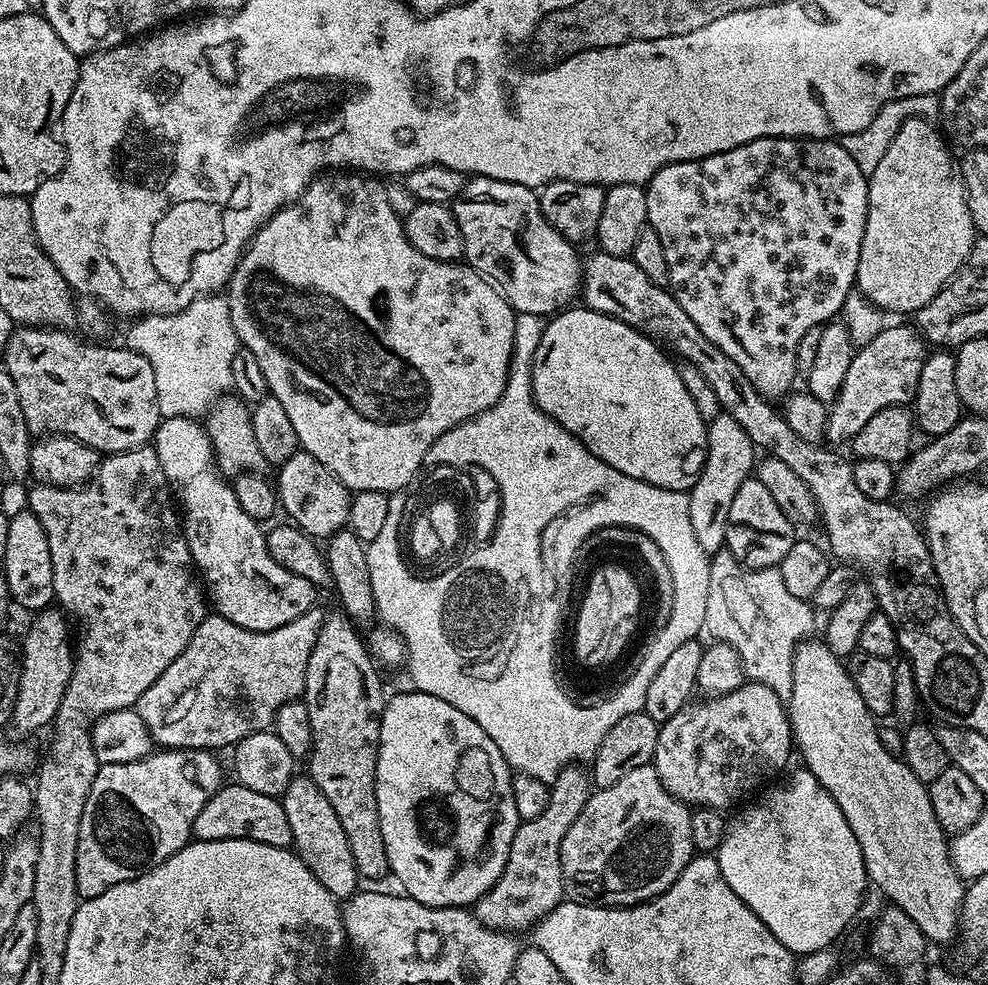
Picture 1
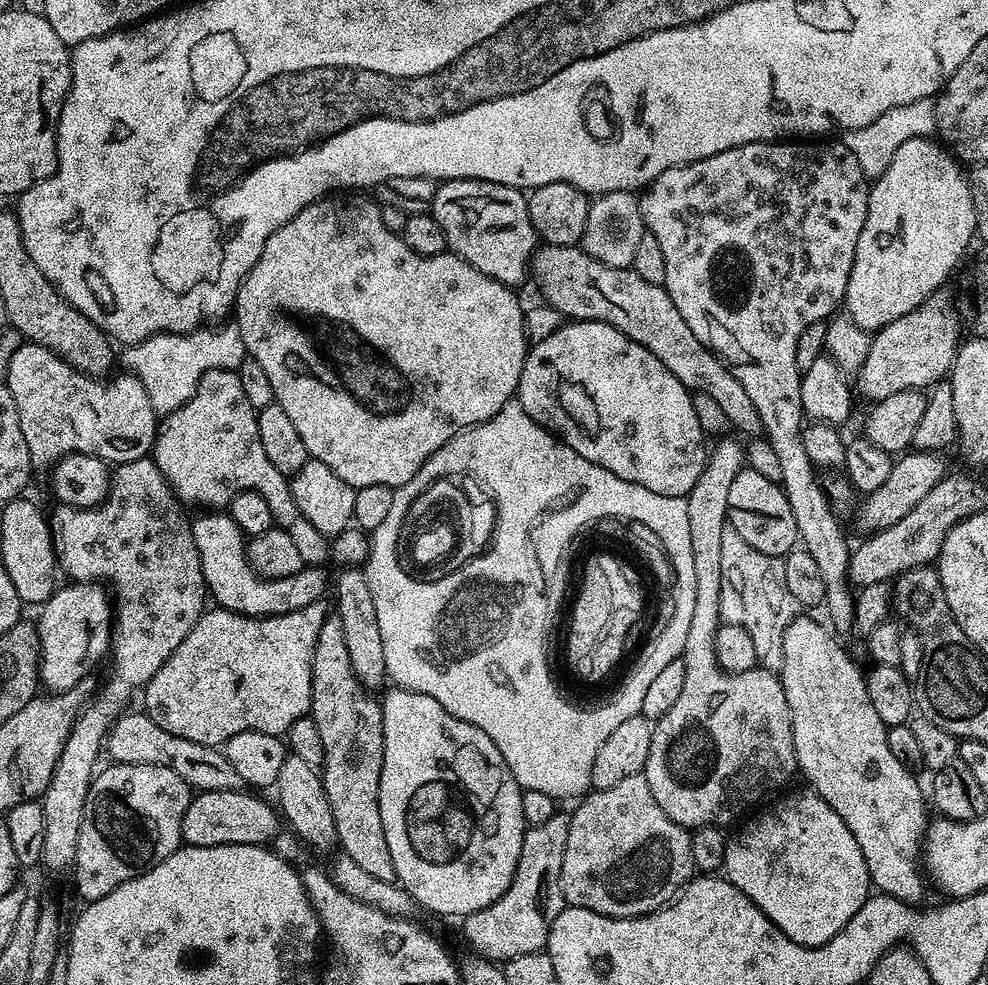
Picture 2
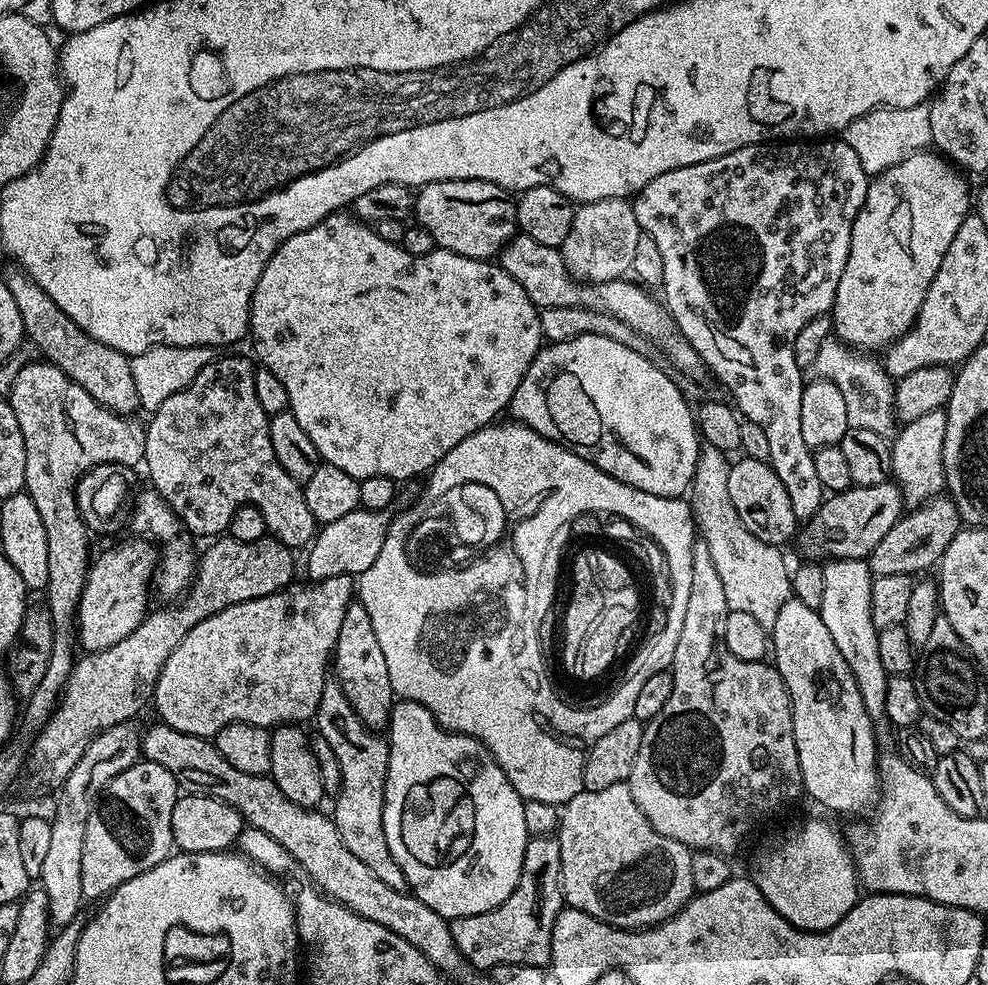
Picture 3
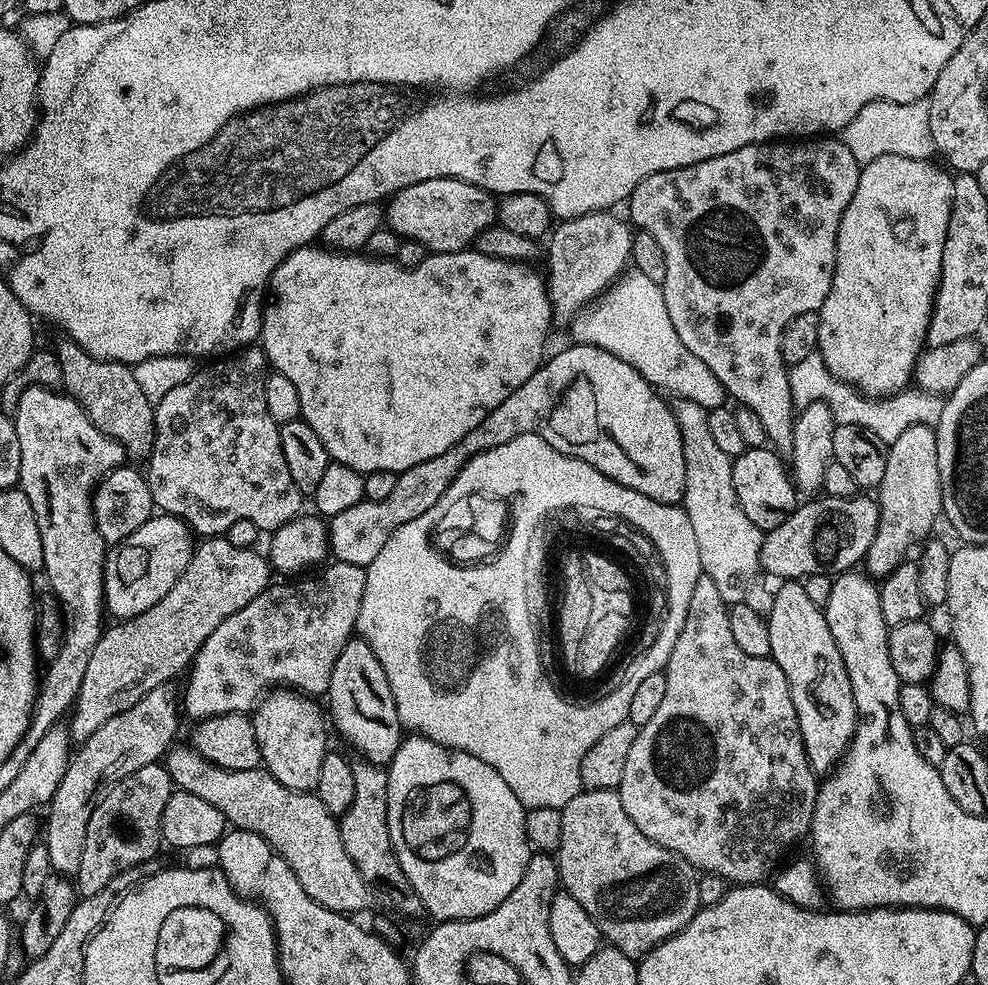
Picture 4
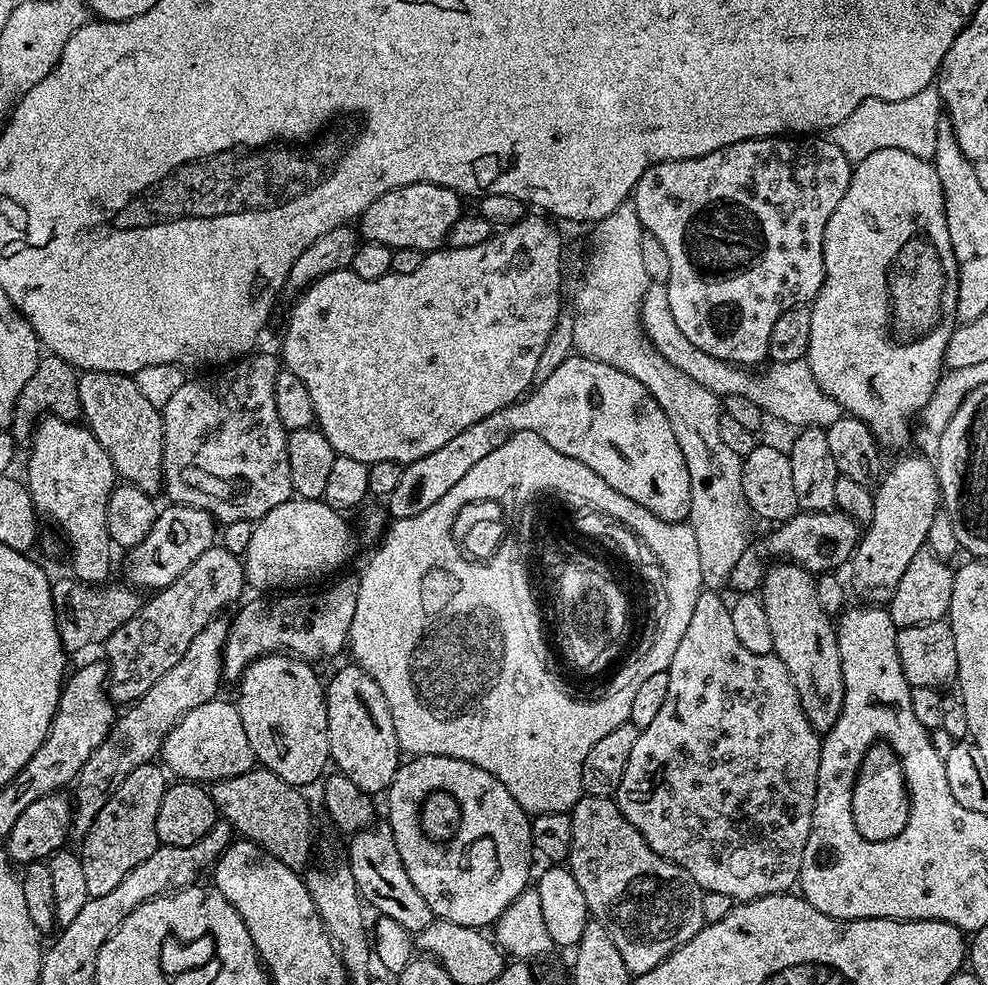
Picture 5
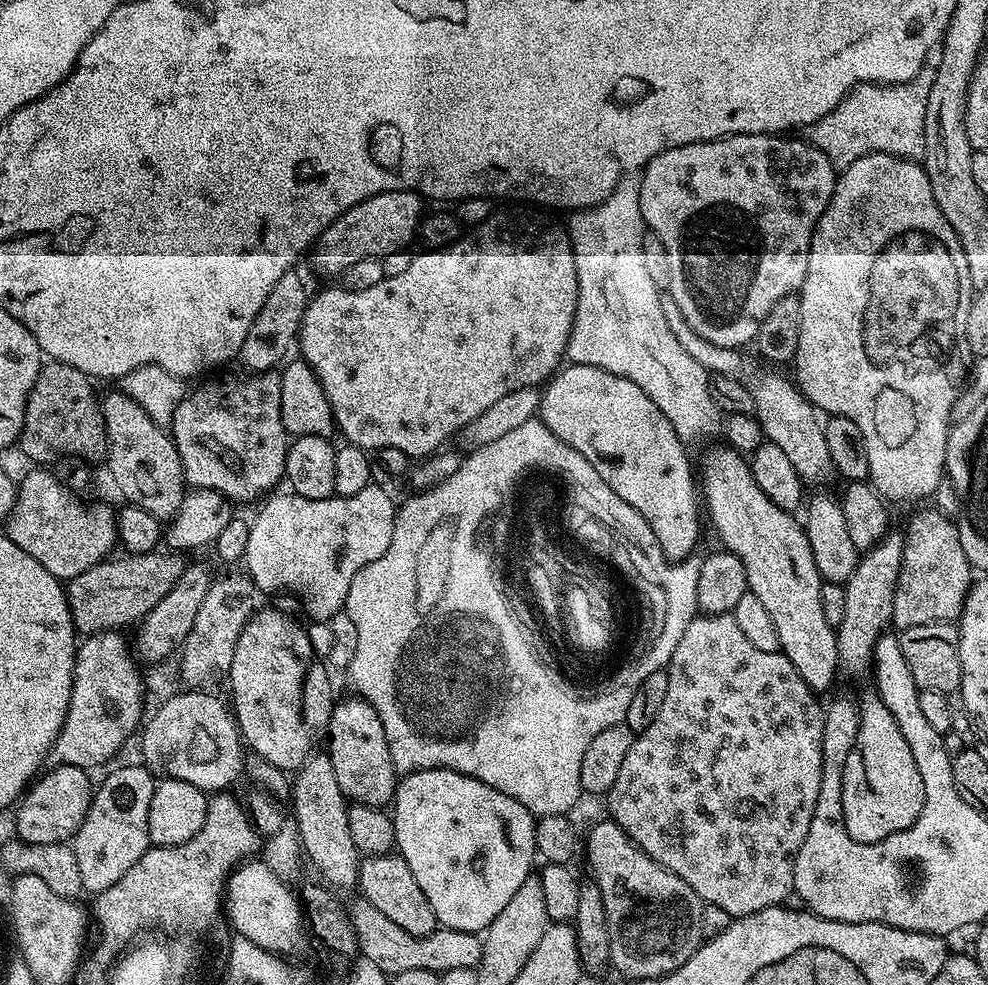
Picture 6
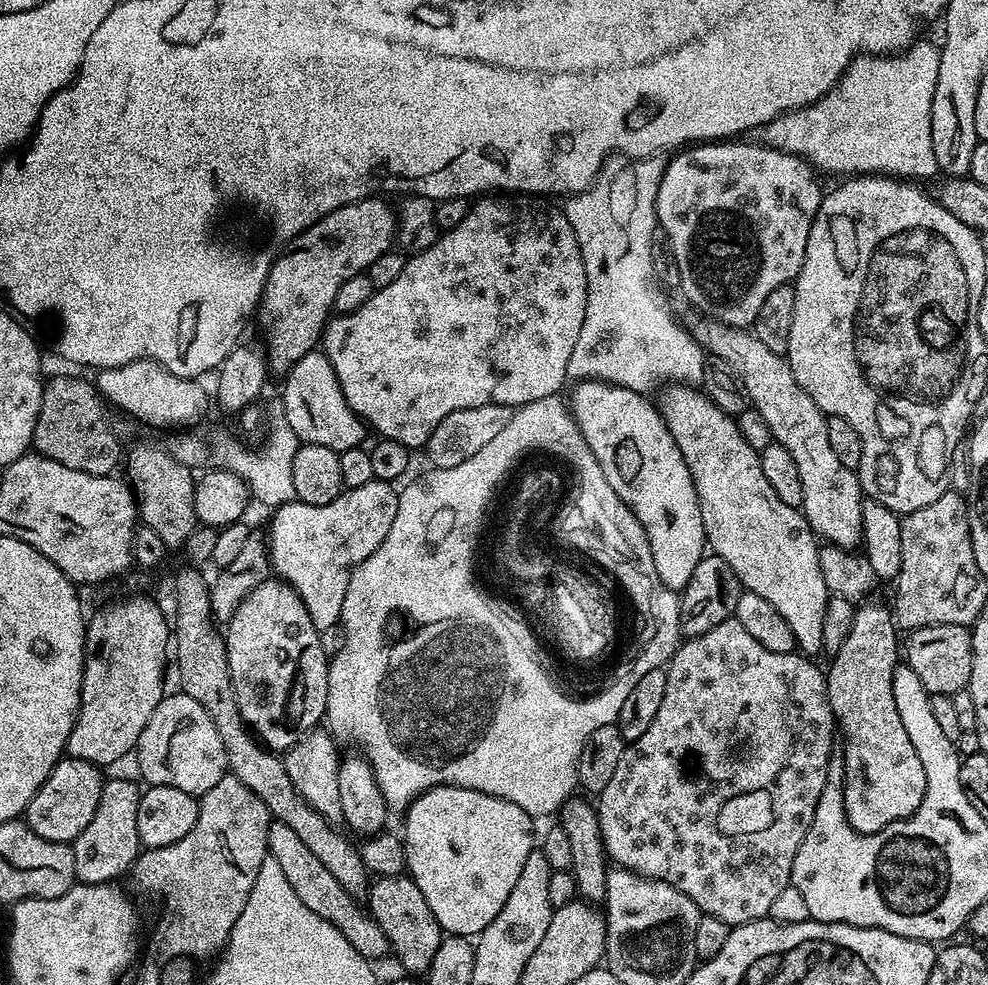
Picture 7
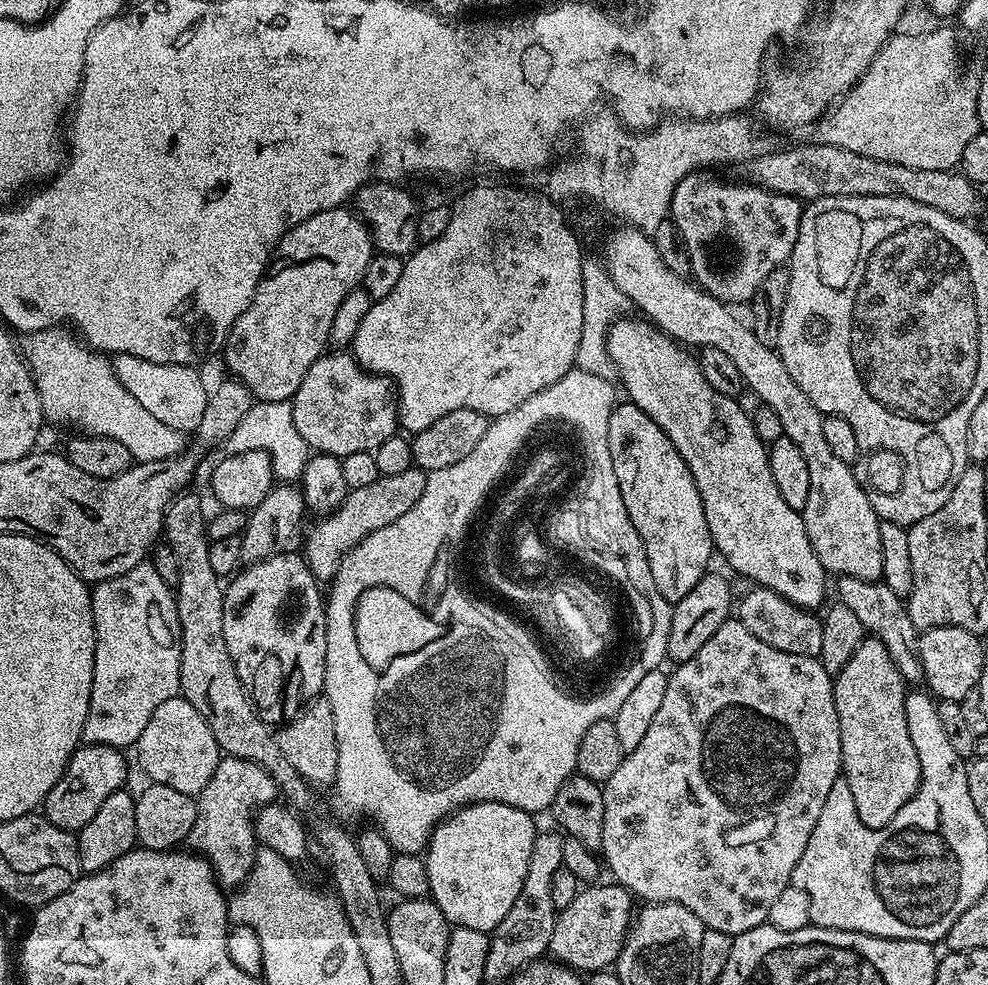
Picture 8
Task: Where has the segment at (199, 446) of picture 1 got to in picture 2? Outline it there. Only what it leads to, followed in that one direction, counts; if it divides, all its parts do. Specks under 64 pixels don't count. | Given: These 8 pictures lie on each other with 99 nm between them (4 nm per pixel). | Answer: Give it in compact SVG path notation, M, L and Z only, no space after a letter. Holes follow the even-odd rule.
M208 510L203 514L204 516L195 517L192 520L192 533L194 534L194 546L198 546L198 558L202 562L202 574L204 575L204 586L205 589L210 593L211 599L212 596L216 599L215 603L222 608L229 608L231 612L241 612L243 616L277 616L278 614L286 614L287 612L293 612L294 610L302 610L306 606L310 606L315 600L321 599L325 594L324 591L329 591L330 580L327 580L324 577L325 569L320 566L306 566L298 574L290 574L290 578L278 578L277 580L267 580L264 576L261 576L259 572L255 572L252 568L252 563L248 560L248 546L246 543L246 537L244 531L240 529L234 522L234 518L228 515L227 511L224 510Z

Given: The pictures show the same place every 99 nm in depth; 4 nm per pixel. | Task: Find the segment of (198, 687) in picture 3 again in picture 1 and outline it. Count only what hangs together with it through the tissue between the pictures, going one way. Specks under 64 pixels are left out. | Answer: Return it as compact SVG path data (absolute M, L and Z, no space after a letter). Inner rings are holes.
M313 606L286 626L278 626L269 632L255 632L234 626L234 622L221 616L205 615L198 630L194 630L194 638L190 638L186 650L182 650L182 654L178 654L166 670L162 670L158 682L154 682L154 686L150 686L150 690L146 690L134 706L142 722L146 722L153 741L164 750L228 750L251 732L271 729L278 710L282 710L286 702L303 697L306 662L310 662L310 650L314 650L324 618L325 613Z

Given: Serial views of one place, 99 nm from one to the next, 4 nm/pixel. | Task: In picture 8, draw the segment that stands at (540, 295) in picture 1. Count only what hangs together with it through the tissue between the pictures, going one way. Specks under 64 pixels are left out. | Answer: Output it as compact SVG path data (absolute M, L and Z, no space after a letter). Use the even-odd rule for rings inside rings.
M341 206L322 210L306 222L289 228L278 241L274 255L266 269L266 274L256 287L250 306L236 319L227 333L224 344L224 360L233 377L247 386L257 401L291 401L292 395L302 386L306 370L321 356L325 355L330 344L330 325L342 298L350 294L364 279L366 266L372 261L374 245L367 224L355 211Z

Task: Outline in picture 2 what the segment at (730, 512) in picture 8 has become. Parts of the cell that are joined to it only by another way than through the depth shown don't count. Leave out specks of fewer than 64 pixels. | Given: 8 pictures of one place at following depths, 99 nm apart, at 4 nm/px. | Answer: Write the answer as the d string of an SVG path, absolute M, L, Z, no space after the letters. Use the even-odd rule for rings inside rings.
M798 614L784 631L782 658L778 675L786 690L786 702L790 702L792 733L796 751L796 767L799 775L809 780L811 791L823 800L850 826L850 834L858 841L862 858L866 858L868 879L876 884L885 896L898 898L913 906L921 903L926 876L922 871L922 845L924 830L930 823L926 792L916 781L917 773L894 758L887 741L889 728L874 710L870 694L866 694L865 673L860 672L852 656L835 640L833 629L827 623L811 620L811 615Z

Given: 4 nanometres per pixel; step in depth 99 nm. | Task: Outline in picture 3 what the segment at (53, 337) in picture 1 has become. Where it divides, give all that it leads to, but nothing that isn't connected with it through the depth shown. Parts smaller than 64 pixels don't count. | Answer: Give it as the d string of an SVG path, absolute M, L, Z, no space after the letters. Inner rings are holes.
M47 362L27 364L18 370L13 389L6 398L12 403L14 418L18 418L22 442L26 442L24 491L34 498L34 506L38 506L42 526L46 526L46 550L50 550L46 607L52 616L54 646L50 666L46 666L46 678L38 682L34 694L26 698L28 705L22 708L24 728L29 734L35 734L52 717L78 659L77 653L72 651L78 648L76 611L90 567L90 533L76 505L76 484L82 474L99 464L139 465L146 450L146 434L143 423L132 420L136 418L131 415L106 410L106 406L94 402L82 386L66 378L58 366Z

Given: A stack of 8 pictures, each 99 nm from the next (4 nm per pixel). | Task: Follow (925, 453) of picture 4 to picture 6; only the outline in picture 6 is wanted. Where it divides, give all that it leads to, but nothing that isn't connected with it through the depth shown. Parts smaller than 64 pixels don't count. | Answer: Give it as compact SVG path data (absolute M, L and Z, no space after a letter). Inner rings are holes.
M896 530L889 531L869 552L863 553L854 570L844 584L846 594L846 614L842 614L842 622L836 630L838 646L838 668L848 676L860 676L872 668L872 655L876 643L889 631L894 614L894 594L898 574L902 566L902 550L904 537Z

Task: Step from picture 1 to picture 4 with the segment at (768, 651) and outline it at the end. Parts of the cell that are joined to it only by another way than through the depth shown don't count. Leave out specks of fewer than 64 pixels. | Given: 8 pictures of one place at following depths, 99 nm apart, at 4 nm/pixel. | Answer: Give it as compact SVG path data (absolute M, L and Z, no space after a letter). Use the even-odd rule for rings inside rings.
M677 399L672 413L682 434L682 454L686 454L686 490L682 506L690 514L694 535L698 542L698 558L703 575L714 578L714 587L724 603L731 606L745 599L748 583L761 571L760 551L764 533L738 506L738 494L734 494L732 477L733 457L717 447L707 422L709 409L698 402Z

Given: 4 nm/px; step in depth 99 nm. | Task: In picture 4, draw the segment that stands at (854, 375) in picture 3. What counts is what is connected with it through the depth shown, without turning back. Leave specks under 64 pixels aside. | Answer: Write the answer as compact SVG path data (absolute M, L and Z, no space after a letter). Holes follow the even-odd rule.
M819 351L810 353L803 362L791 365L788 369L788 381L790 382L790 394L793 405L797 409L810 406L810 402L826 402L834 414L837 424L849 424L850 426L862 426L878 438L882 438L884 445L890 445L896 441L902 430L910 430L910 426L919 424L935 425L942 418L944 400L931 392L922 392L912 386L894 396L865 396L852 384L847 384L838 379L826 366Z

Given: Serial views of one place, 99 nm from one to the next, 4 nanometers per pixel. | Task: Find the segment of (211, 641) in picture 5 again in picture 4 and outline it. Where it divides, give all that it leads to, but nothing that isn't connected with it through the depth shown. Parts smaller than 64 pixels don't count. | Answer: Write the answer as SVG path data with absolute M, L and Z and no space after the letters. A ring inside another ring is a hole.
M171 683L159 684L146 698L138 698L130 710L114 714L110 722L102 722L102 726L73 751L66 774L47 805L48 825L45 823L42 828L42 843L48 851L48 866L53 873L76 877L82 850L86 850L86 826L90 826L98 802L102 802L105 794L122 782L122 778L134 774L134 770L142 770L142 766L157 763L173 747L182 712L178 707L177 689L175 692L172 687Z

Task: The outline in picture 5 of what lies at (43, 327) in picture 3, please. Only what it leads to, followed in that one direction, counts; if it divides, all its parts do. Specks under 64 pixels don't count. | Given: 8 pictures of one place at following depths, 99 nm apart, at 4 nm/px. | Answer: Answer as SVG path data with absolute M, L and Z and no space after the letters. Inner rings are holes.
M80 372L80 381L78 382L78 398L80 399L80 414L83 423L92 431L94 438L98 438L98 442L102 446L102 450L106 450L106 454L110 454L110 458L114 462L114 470L117 477L123 483L138 486L138 490L149 494L156 494L164 487L164 417L161 409L156 408L153 404L138 391L138 382L135 375L127 372Z

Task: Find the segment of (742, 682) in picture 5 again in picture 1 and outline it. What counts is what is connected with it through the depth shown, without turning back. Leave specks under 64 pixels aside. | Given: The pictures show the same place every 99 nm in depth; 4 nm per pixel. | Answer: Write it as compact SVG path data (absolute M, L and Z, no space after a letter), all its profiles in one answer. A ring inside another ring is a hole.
M721 412L719 416L707 421L708 453L706 462L700 471L698 482L694 482L692 491L688 493L690 502L690 522L694 535L698 538L698 546L709 554L715 554L725 547L726 526L730 518L730 506L734 503L734 494L738 494L738 486L753 475L758 463L758 450L750 442L746 430L730 418L730 414ZM746 682L730 694L704 698L699 702L701 704L689 703L678 714L674 714L674 718L660 725L654 767L669 794L683 804L728 810L743 796L751 797L761 786L775 781L781 775L779 772L787 766L792 752L794 756L792 723L788 721L785 701L765 684Z

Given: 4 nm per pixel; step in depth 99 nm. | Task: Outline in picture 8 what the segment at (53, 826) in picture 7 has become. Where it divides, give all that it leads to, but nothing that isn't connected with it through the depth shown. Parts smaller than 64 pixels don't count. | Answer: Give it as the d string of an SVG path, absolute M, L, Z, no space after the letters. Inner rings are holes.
M84 744L76 749L70 758L60 781L53 786L50 794L44 799L42 814L54 826L73 834L98 814L102 802L110 798L110 794L121 791L125 787L124 779L128 776L128 764L124 761L125 753L119 748L102 746L101 744Z

